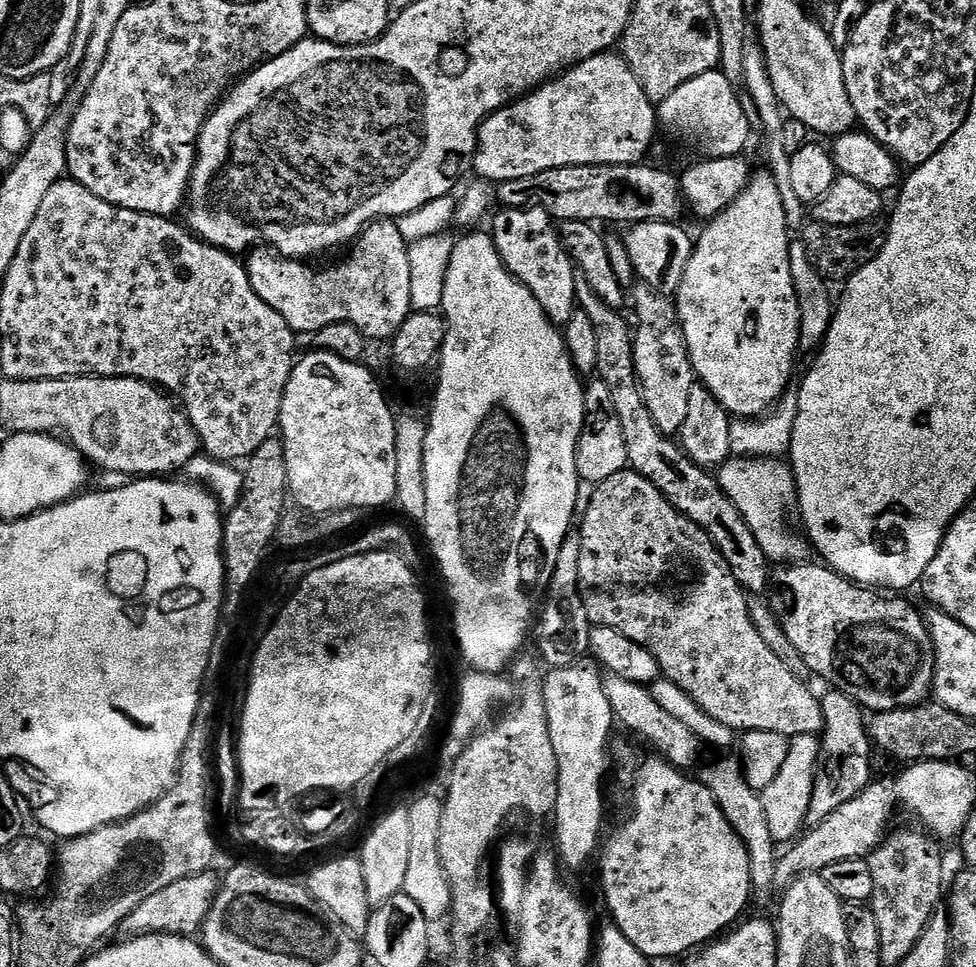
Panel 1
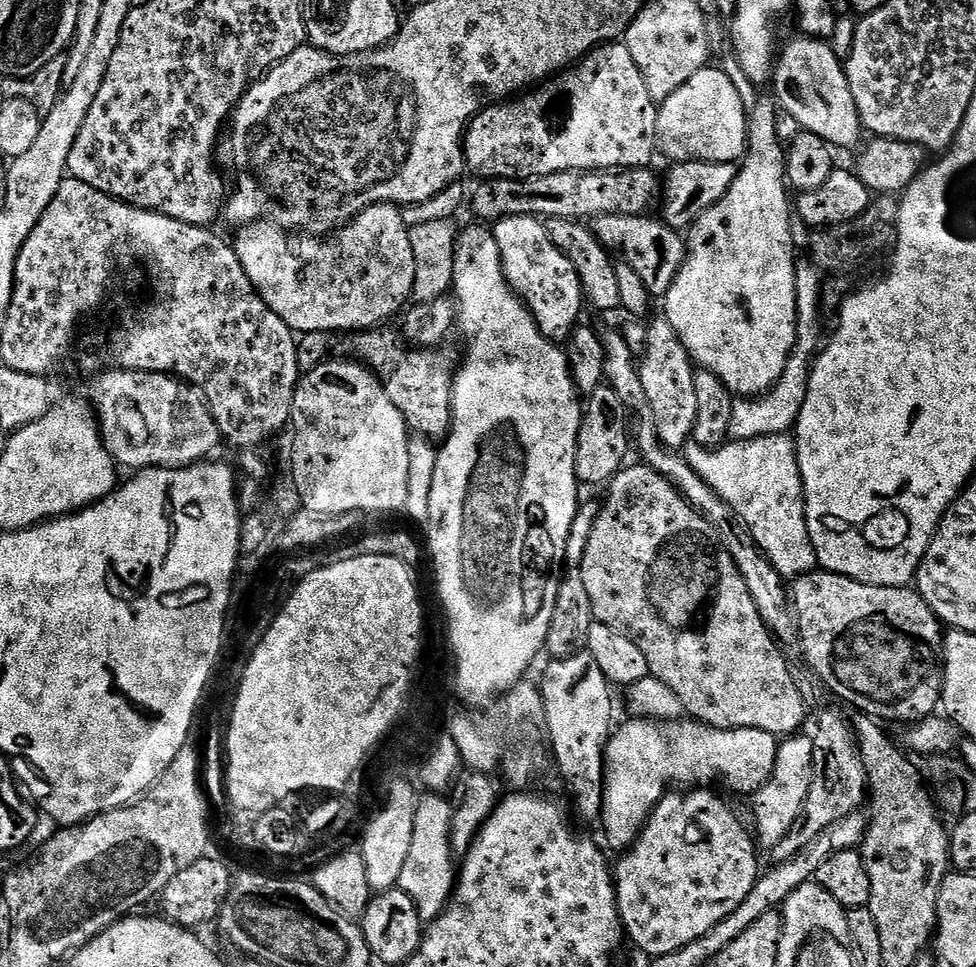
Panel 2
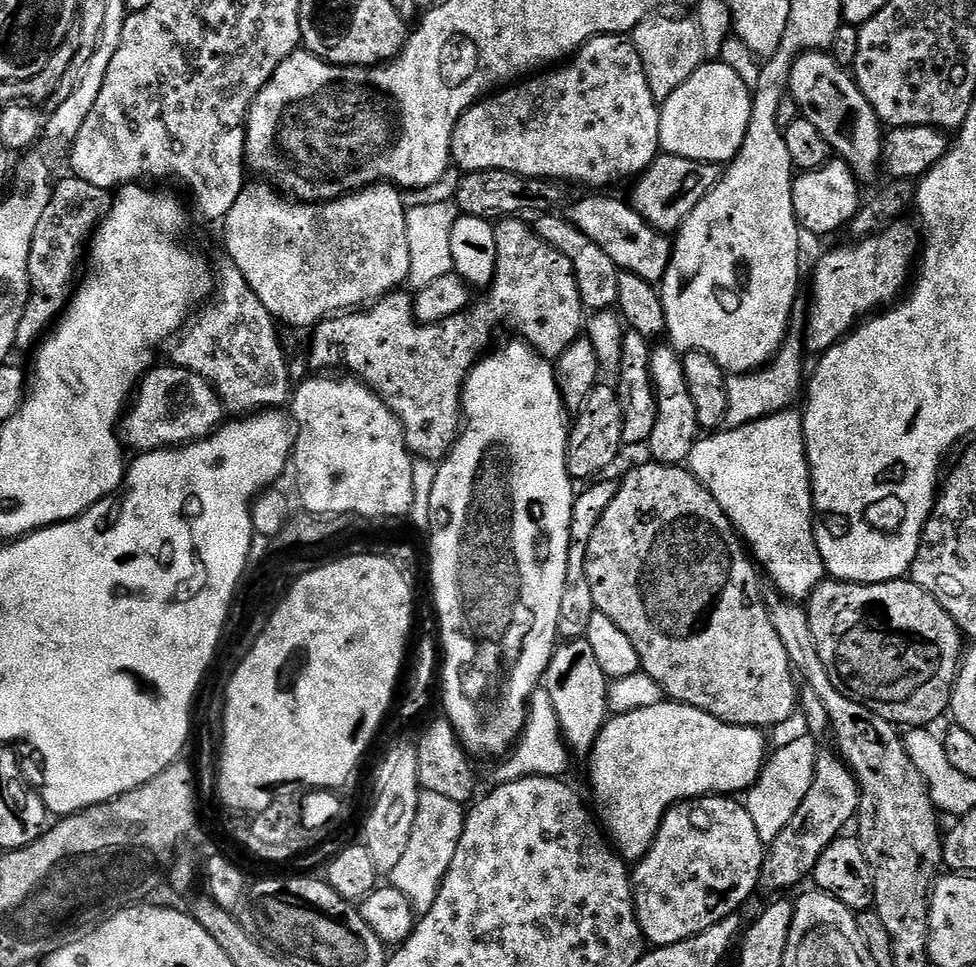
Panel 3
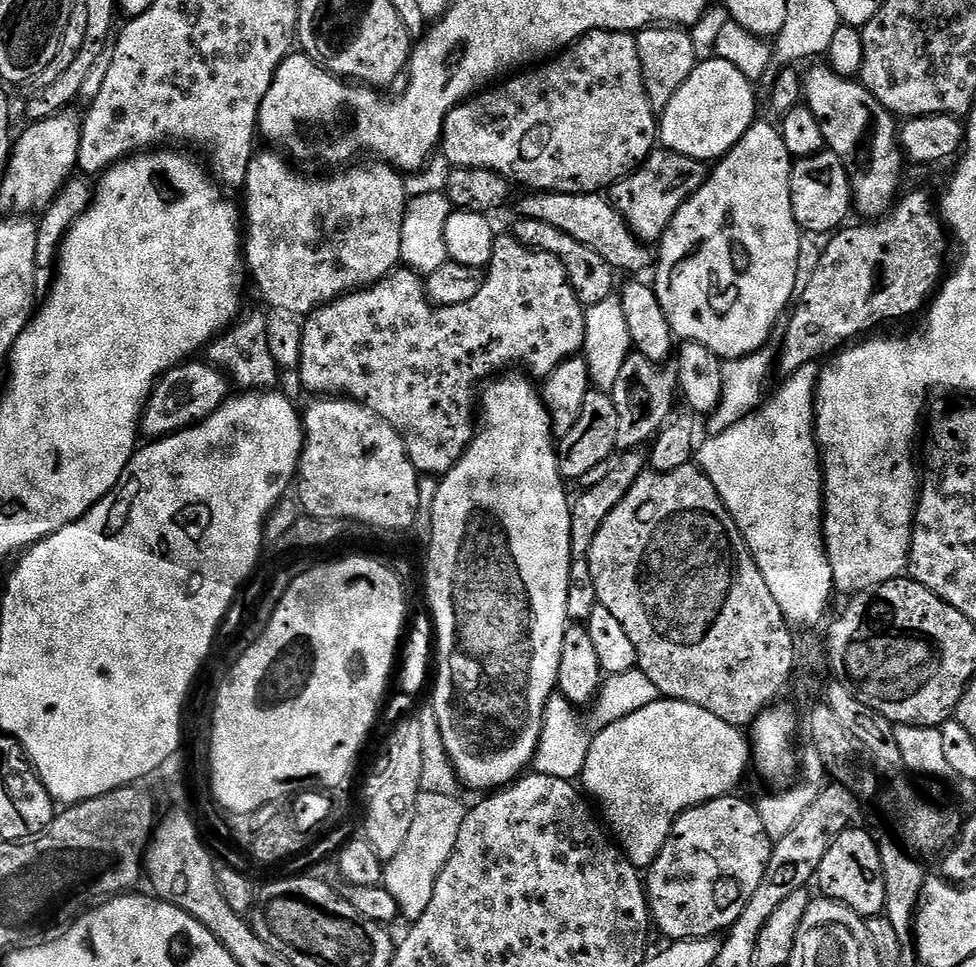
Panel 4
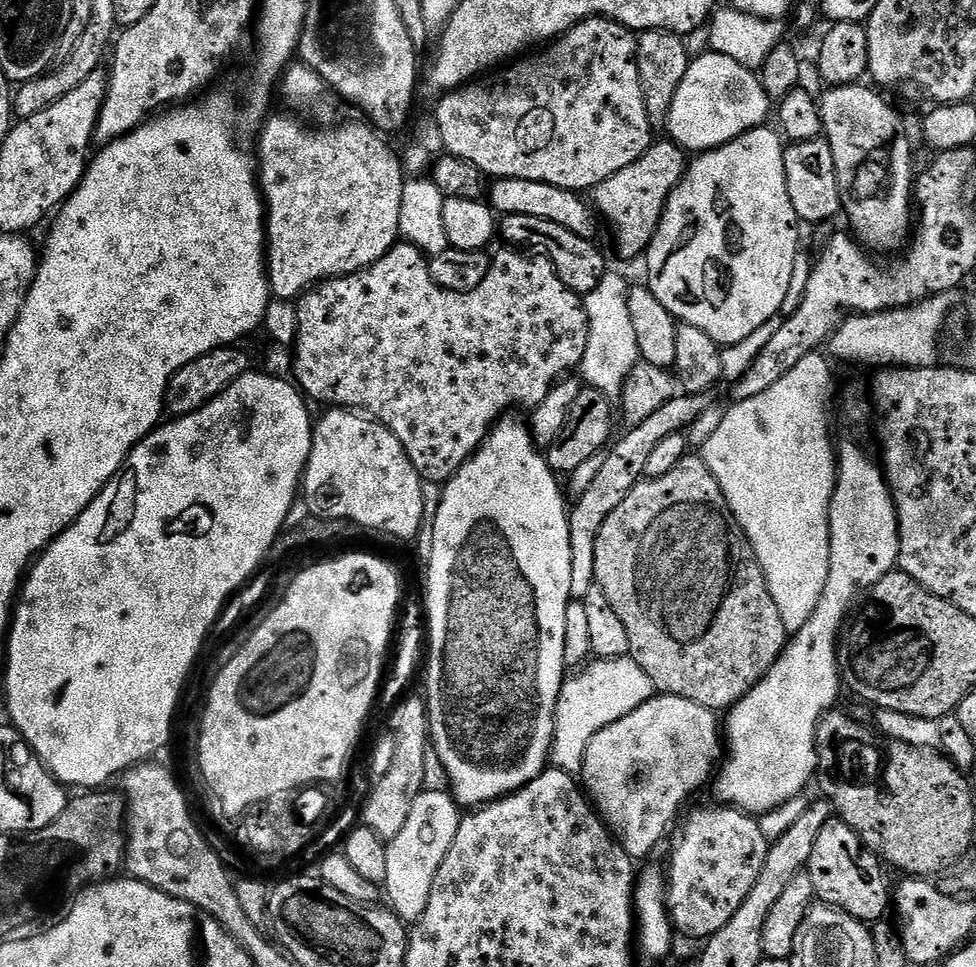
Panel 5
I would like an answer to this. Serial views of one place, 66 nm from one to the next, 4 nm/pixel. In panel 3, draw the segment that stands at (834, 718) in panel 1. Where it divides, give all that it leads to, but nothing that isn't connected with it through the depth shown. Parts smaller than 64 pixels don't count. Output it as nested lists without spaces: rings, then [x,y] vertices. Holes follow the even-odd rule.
[[[817,751],[814,782],[810,786],[810,794],[806,794],[806,798],[802,798],[802,806],[798,806],[798,814],[794,814],[794,818],[790,818],[790,826],[786,826],[786,830],[782,830],[782,834],[778,834],[778,838],[774,838],[774,842],[767,845],[764,853],[764,865],[760,871],[760,884],[763,887],[768,887],[770,891],[776,892],[772,894],[787,893],[784,892],[787,888],[802,883],[807,876],[809,879],[815,873],[816,863],[820,855],[834,841],[840,839],[842,833],[847,829],[844,827],[848,823],[849,827],[857,819],[860,811],[860,784],[856,781],[856,776],[852,773],[851,768],[845,764],[844,758],[839,751],[831,751]]]

